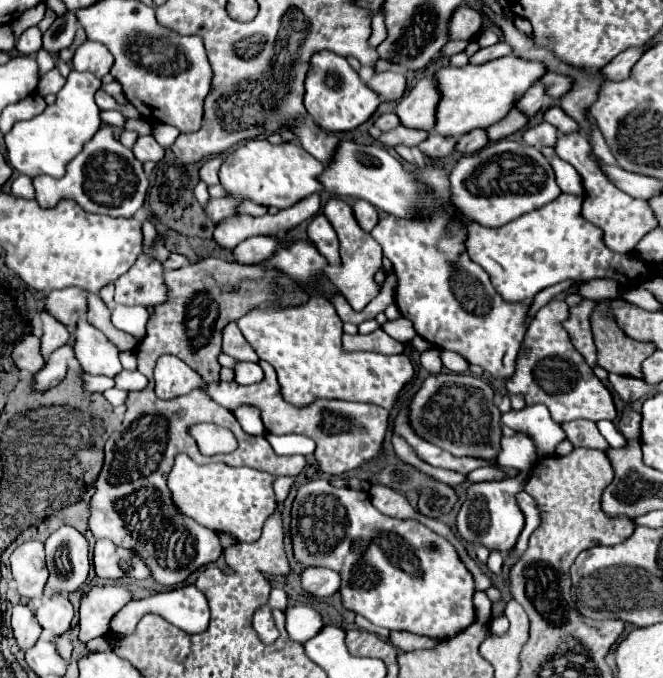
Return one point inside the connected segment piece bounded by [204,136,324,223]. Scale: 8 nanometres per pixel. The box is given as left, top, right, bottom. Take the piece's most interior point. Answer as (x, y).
(271, 175)

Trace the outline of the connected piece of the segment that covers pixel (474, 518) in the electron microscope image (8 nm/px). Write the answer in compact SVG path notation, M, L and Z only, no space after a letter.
M502 480L502 482L478 482L470 484L466 490L466 502L462 502L462 508L456 518L458 534L468 542L484 544L486 548L494 550L498 548L502 554L506 554L518 540L518 534L524 528L524 514L518 506L512 506L516 500L516 492L524 490L524 480Z

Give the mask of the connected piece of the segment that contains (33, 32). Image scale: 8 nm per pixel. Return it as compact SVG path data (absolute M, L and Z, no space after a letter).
M38 26L34 28L28 28L16 42L16 48L22 52L22 54L34 54L42 48L42 32Z

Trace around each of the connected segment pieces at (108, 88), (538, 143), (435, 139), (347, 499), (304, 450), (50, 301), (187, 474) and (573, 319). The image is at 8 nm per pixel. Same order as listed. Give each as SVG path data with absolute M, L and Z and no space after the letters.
M113 81L108 84L102 84L101 89L103 89L105 92L108 92L111 96L113 96L119 104L121 105L127 104L128 101L124 96L122 87L117 81Z
M542 122L534 128L528 128L524 132L524 142L528 146L536 146L536 148L542 148L542 146L554 146L558 140L558 130L548 124L548 122Z
M432 134L428 138L428 142L422 142L422 146L418 146L418 150L422 150L432 160L440 160L440 158L444 158L444 156L454 152L456 142L458 142L458 138L454 138L454 136Z
M314 478L312 482L304 484L298 490L298 496L296 496L294 506L292 506L292 524L290 524L290 530L292 530L292 544L294 544L294 556L296 556L296 560L300 564L304 564L304 566L326 566L330 570L336 570L340 574L340 578L342 578L340 598L342 598L344 608L348 608L348 610L352 610L356 614L362 614L364 618L368 618L376 626L382 626L382 628L388 628L388 630L404 630L404 632L412 632L412 634L420 634L420 636L428 636L428 638L444 642L444 640L450 640L450 638L458 636L462 630L466 630L476 620L476 610L474 610L474 602L472 602L472 596L474 596L474 590L476 590L474 588L474 578L466 570L466 566L460 560L456 548L446 538L438 536L436 532L432 532L430 528L426 528L424 524L420 524L418 520L394 520L394 518L390 518L386 514L380 514L372 506L372 500L370 500L368 492L350 490L350 488L336 488L326 478Z
M266 434L266 440L270 440L270 444L278 456L294 456L294 454L308 456L316 450L316 444L302 434L282 434L282 436Z
M78 286L54 290L48 296L44 296L44 306L46 310L50 310L50 314L54 314L54 318L58 318L66 326L72 326L74 330L80 314L88 310L86 290Z
M182 452L176 456L176 464L168 474L168 488L180 514L190 516L214 532L228 532L238 542L254 542L260 538L264 520L276 510L276 494L272 488L274 480L276 476L246 466L234 468L224 462L202 466Z
M584 300L580 306L570 308L570 318L562 324L570 338L574 340L574 346L578 352L586 358L586 362L594 368L596 366L596 346L592 340L592 330L590 330L590 314L594 310L592 300Z

